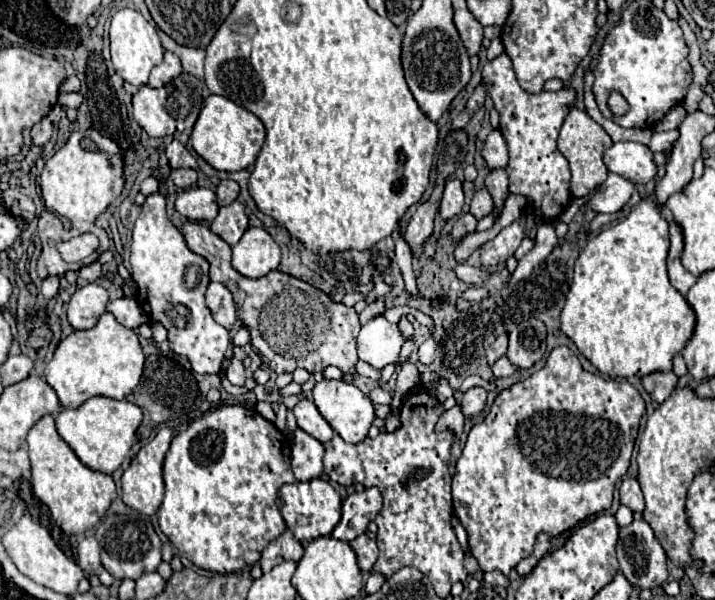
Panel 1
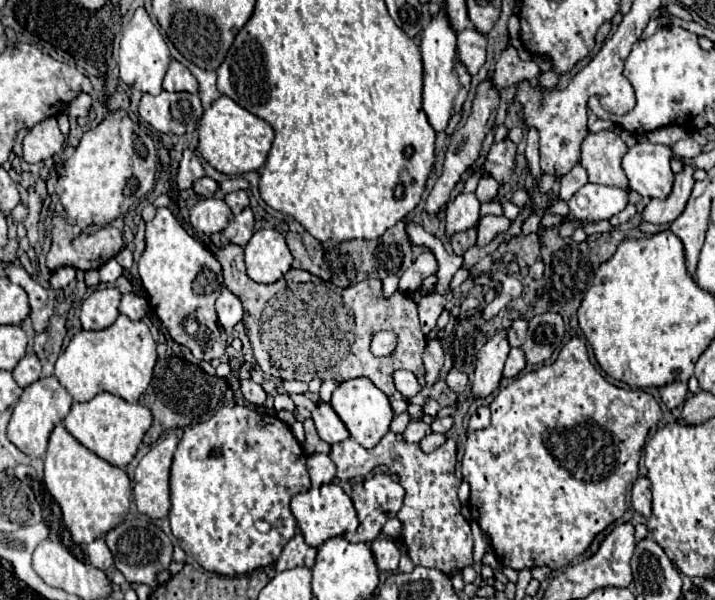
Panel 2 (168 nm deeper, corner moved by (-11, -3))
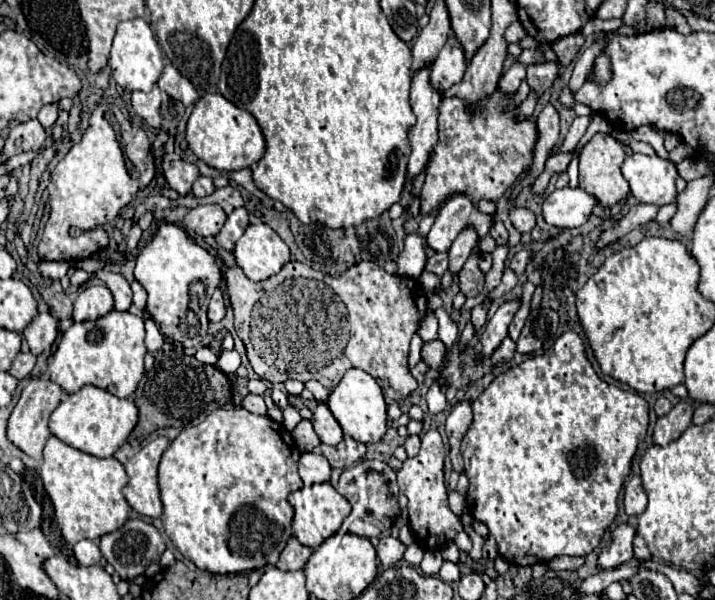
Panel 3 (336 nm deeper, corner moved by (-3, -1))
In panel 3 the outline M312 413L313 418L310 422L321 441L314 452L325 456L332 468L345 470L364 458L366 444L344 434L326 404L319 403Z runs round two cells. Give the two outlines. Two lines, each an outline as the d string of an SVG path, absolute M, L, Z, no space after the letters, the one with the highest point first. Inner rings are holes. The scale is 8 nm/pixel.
M319 403L312 413L313 418L310 422L321 443L326 445L339 444L343 440L344 432L329 407L326 404Z
M344 434L343 440L337 445L320 443L314 452L326 457L332 468L342 470L360 462L366 453L366 444L355 441L350 435Z

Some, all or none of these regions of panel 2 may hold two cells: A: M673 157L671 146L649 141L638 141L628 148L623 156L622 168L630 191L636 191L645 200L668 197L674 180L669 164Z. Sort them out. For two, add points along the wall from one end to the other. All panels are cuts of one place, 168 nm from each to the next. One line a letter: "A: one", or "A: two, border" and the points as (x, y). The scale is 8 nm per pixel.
A: one

